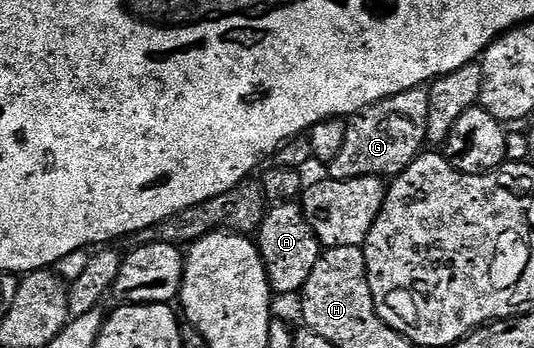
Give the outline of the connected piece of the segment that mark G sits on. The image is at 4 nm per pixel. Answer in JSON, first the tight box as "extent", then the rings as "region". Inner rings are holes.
{"extent":[329,90,429,180],"region":[[[406,90],[392,98],[381,100],[360,110],[347,122],[345,142],[337,158],[330,162],[329,174],[337,180],[354,178],[390,179],[400,174],[419,157],[427,142],[429,124],[429,96],[427,90]],[[423,146],[423,147],[422,147]]]}

